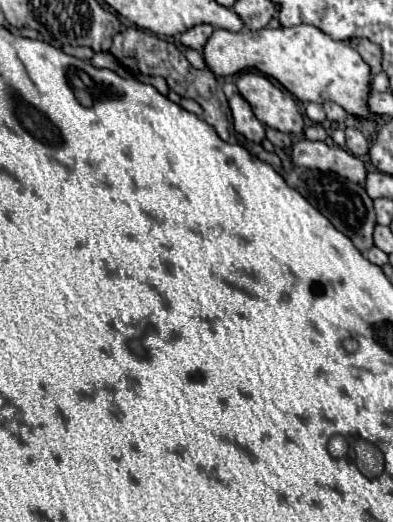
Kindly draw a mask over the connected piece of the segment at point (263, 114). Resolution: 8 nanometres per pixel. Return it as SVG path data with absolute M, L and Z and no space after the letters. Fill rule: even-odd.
M242 73L236 85L238 93L250 103L254 115L266 127L290 135L302 135L304 119L294 97L286 89L276 87L268 77L260 73Z

